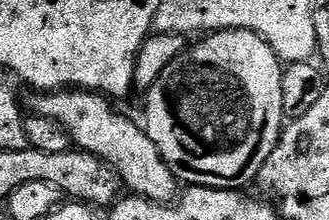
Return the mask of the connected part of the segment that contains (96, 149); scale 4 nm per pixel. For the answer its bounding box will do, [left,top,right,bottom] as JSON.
[30,88,178,204]

